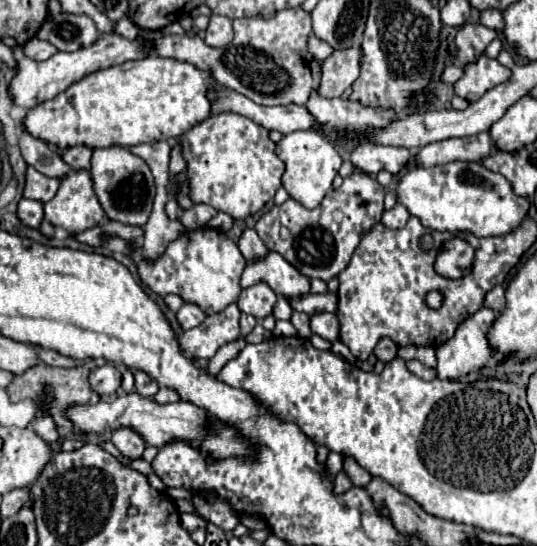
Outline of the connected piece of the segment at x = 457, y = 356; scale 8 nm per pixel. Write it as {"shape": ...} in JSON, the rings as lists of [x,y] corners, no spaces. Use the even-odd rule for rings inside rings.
{"shape":[[[482,307],[480,311],[476,311],[476,315],[470,315],[468,319],[464,319],[460,323],[460,327],[456,329],[454,337],[448,339],[446,343],[436,347],[436,357],[438,357],[438,379],[458,379],[462,375],[468,375],[472,371],[482,369],[490,357],[494,355],[492,345],[488,343],[488,331],[496,321],[496,313],[488,307]]]}

